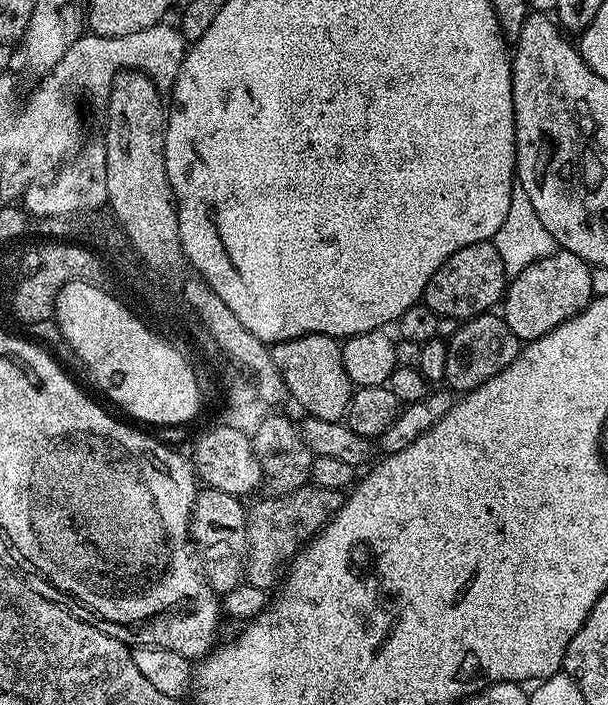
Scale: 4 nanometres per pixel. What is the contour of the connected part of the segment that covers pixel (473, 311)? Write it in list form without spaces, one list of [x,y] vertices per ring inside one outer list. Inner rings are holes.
[[[483,240],[450,254],[450,258],[446,258],[446,262],[442,262],[438,270],[434,270],[430,282],[426,282],[422,303],[434,310],[438,317],[459,322],[472,320],[475,316],[491,313],[495,309],[492,307],[495,304],[497,307],[503,301],[509,279],[504,273],[498,250],[491,240]]]

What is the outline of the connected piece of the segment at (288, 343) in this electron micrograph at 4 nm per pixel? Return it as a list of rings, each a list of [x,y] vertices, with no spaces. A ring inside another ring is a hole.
[[[306,334],[298,338],[281,340],[271,345],[274,366],[284,379],[288,388],[288,396],[296,399],[305,409],[307,415],[334,422],[343,421],[348,415],[348,404],[352,401],[354,386],[346,374],[346,366],[342,366],[341,341],[326,334]]]

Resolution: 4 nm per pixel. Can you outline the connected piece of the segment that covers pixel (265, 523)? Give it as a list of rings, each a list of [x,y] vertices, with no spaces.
[[[311,482],[304,485],[303,488],[294,490],[285,496],[265,495],[265,500],[257,502],[253,508],[247,509],[248,513],[248,558],[246,561],[246,580],[247,583],[258,586],[265,590],[272,590],[277,587],[286,565],[292,557],[308,543],[312,537],[317,536],[329,520],[336,515],[342,503],[340,492],[319,488],[317,484]]]

